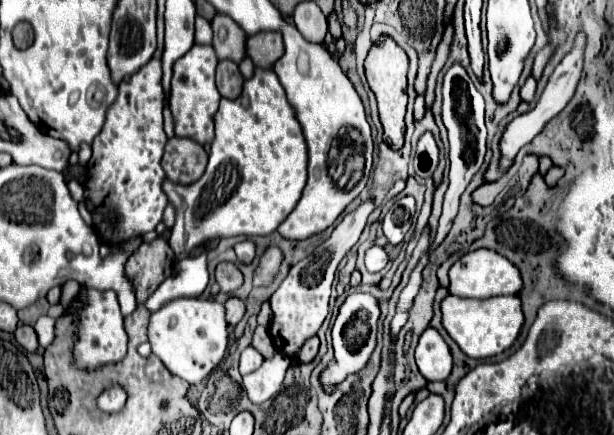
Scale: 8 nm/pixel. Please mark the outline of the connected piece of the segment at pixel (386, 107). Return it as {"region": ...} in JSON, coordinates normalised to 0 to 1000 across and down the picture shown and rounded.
{"region":[[[621,83],[607,110],[598,124],[594,138],[594,175],[598,189],[607,207],[607,216],[614,221],[614,239],[617,239],[617,271],[624,285],[624,322],[634,331],[634,340],[650,345],[656,336],[656,313],[660,313],[660,248],[663,248],[663,124],[634,87],[634,83]]]}

